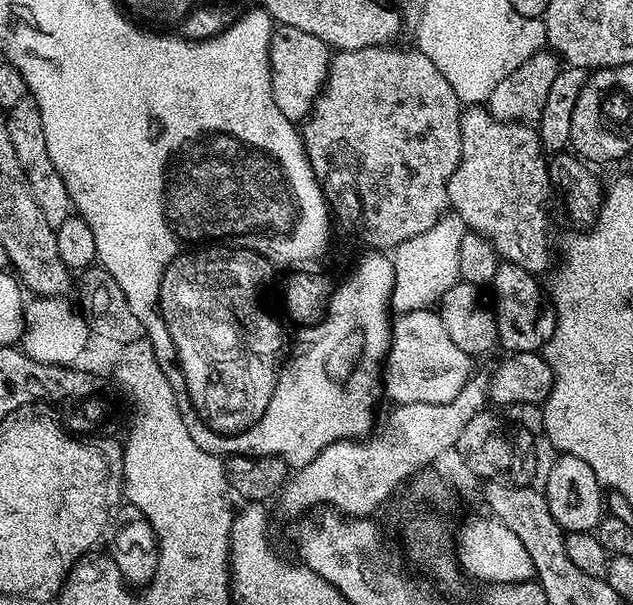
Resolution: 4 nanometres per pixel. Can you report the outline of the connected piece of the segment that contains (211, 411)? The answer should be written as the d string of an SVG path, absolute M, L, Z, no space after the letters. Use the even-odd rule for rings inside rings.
M222 245L205 248L196 255L181 252L164 269L160 284L158 313L176 349L178 367L183 371L196 413L217 432L243 432L265 413L276 389L276 359L284 343L284 333L269 305L272 262L260 253L243 247Z

